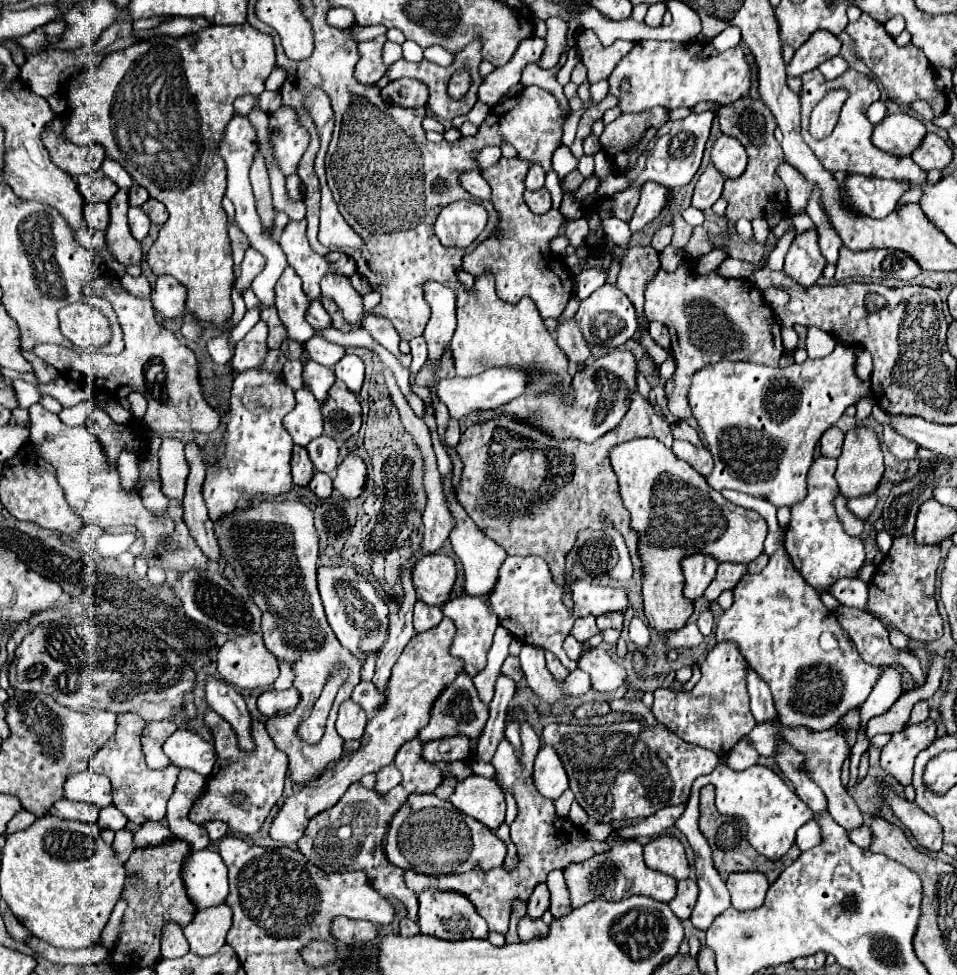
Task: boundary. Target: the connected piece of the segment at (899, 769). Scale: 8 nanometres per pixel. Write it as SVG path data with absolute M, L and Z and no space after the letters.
M932 719L922 723L908 723L900 733L894 733L888 745L882 747L880 767L892 775L898 783L910 785L912 765L918 751L926 749L936 737L936 725Z

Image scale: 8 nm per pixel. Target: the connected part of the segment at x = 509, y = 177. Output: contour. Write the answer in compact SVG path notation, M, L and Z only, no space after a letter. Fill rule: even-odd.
M502 157L498 165L482 171L482 177L492 187L492 203L498 211L498 229L486 241L482 241L476 251L464 257L464 271L472 275L492 273L496 279L496 295L506 303L518 303L522 297L530 297L542 319L560 317L568 299L574 293L572 273L566 271L564 259L548 251L548 243L556 237L558 227L564 223L560 211L550 211L546 215L534 215L524 203L524 179L530 163L524 159Z

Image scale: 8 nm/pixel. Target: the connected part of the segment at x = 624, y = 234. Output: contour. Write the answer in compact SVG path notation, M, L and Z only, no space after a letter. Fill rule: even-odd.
M616 217L604 221L604 231L606 231L608 239L612 239L616 245L628 245L630 243L632 231L630 231L628 223L624 223L624 221L616 219Z

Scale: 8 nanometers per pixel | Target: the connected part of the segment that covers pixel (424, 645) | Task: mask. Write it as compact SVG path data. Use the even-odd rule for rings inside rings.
M444 617L438 627L430 629L426 633L416 633L410 639L410 643L404 647L402 655L398 657L396 665L392 667L392 675L390 675L390 681L386 687L386 701L378 709L378 713L368 721L364 737L360 741L360 749L342 757L340 761L336 761L334 767L326 769L326 773L322 777L308 783L296 795L292 795L284 801L284 805L280 807L280 811L274 817L272 827L270 827L272 839L286 843L286 845L296 845L298 839L304 835L308 821L316 813L332 807L354 781L360 781L362 775L376 773L380 767L390 765L394 761L398 749L406 741L412 741L414 737L418 737L420 729L424 729L428 725L430 711L432 711L434 701L438 699L440 691L444 691L444 687L448 687L448 683L452 683L456 679L456 675L460 671L464 671L464 663L460 663L460 659L456 659L450 653L454 633L456 633L456 625L452 623L452 619Z

